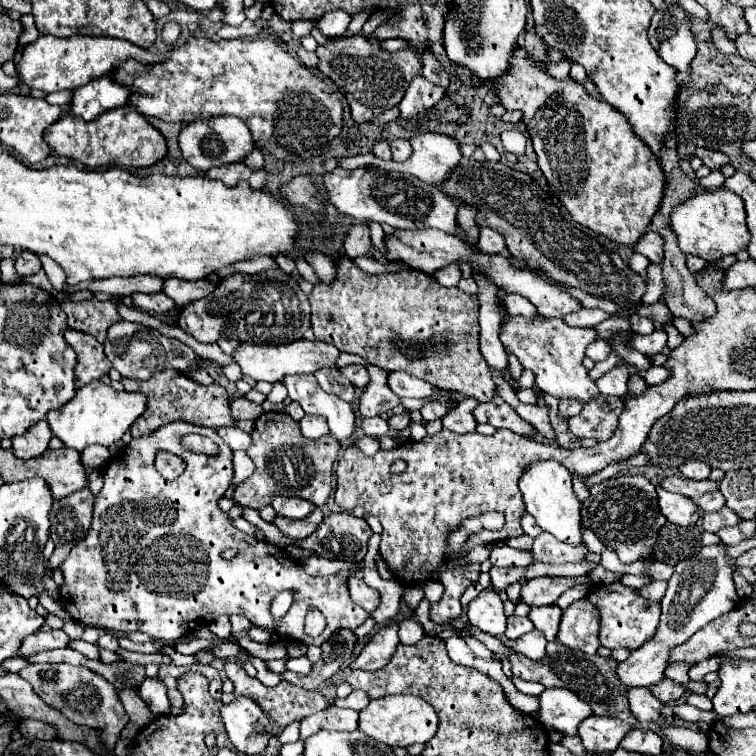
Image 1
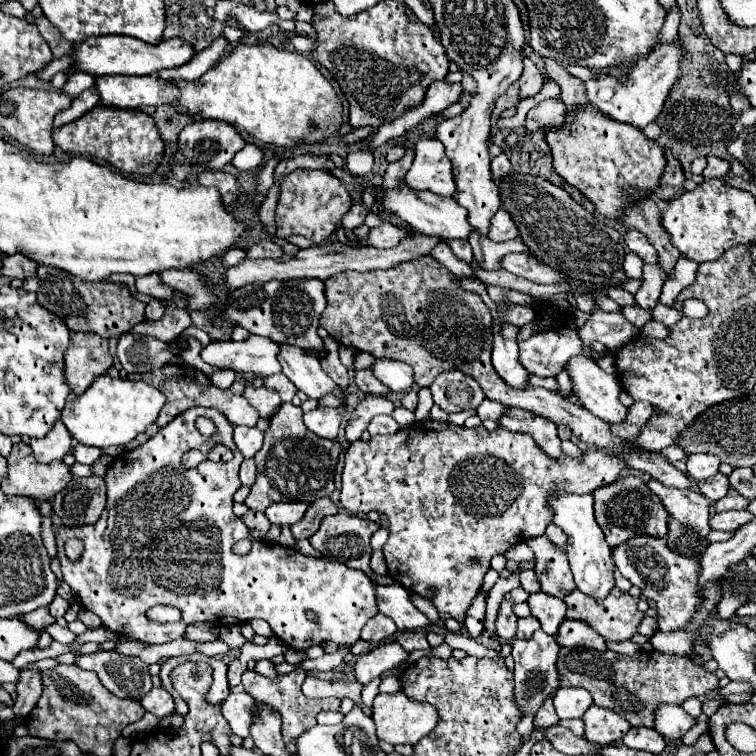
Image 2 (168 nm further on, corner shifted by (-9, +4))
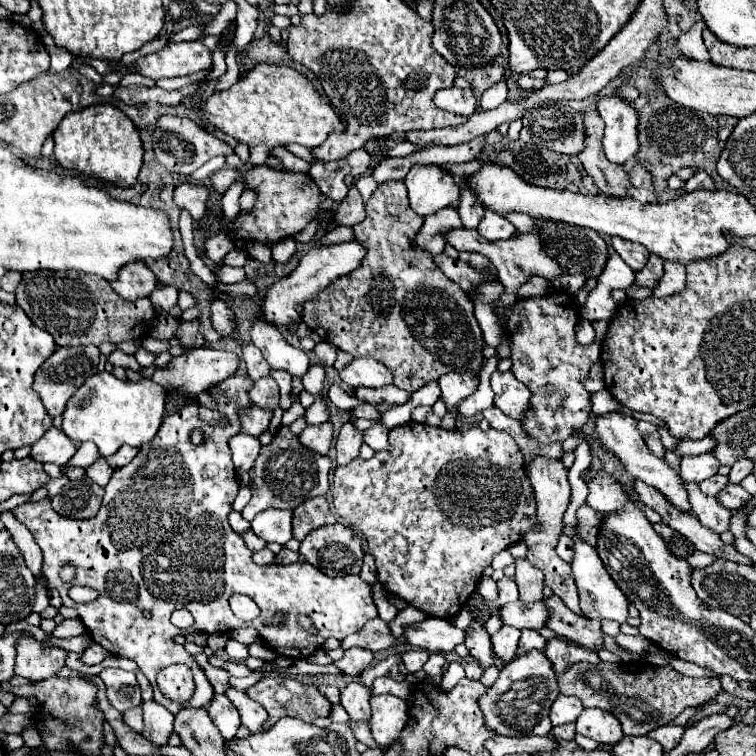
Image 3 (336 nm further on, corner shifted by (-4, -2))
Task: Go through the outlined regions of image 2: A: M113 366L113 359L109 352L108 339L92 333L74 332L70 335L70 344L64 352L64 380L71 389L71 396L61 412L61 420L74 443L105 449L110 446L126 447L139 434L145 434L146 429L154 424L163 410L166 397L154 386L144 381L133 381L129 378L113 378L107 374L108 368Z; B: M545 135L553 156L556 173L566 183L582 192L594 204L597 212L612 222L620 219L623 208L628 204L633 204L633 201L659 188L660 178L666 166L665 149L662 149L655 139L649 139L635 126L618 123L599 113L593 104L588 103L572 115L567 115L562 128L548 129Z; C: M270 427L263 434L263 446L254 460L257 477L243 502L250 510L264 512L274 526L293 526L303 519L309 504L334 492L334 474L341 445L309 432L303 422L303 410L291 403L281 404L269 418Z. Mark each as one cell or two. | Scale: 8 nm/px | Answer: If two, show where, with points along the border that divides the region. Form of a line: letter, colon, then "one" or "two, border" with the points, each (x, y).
A: two, border (105, 373), (98, 375), (83, 392), (71, 396)
B: one
C: two, border (308, 504), (303, 501), (277, 501), (271, 503), (263, 511)

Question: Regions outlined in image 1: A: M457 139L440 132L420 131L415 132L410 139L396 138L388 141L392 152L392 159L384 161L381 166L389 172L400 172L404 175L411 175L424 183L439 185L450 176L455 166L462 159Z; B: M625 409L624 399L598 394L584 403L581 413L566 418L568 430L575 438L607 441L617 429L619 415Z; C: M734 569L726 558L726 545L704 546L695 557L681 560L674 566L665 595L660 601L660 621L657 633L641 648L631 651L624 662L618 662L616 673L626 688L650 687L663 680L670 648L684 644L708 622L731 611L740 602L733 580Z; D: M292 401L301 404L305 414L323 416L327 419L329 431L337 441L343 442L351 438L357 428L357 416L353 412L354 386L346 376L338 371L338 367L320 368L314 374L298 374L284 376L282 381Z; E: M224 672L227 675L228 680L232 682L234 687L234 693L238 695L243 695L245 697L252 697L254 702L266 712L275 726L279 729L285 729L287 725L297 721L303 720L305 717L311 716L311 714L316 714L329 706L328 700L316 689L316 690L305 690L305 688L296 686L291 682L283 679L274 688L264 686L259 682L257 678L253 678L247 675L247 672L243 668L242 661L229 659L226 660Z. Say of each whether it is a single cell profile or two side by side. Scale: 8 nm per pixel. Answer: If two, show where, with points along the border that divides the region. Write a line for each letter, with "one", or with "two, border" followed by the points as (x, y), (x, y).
A: two, border (410, 139), (410, 154), (402, 161), (391, 160)
B: one
C: one
D: two, border (314, 374), (316, 382), (326, 393), (339, 395), (351, 403)
E: one

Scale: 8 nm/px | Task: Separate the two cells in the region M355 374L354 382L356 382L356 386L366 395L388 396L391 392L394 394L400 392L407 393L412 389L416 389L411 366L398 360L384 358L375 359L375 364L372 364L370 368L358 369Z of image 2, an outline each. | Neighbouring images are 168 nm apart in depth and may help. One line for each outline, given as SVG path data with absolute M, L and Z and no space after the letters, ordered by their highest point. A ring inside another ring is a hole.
M379 358L370 367L372 374L380 380L394 394L416 389L413 379L413 370L405 362Z
M370 368L358 369L355 374L354 382L364 394L372 396L388 396L391 394L389 386L385 386L380 380L377 380Z

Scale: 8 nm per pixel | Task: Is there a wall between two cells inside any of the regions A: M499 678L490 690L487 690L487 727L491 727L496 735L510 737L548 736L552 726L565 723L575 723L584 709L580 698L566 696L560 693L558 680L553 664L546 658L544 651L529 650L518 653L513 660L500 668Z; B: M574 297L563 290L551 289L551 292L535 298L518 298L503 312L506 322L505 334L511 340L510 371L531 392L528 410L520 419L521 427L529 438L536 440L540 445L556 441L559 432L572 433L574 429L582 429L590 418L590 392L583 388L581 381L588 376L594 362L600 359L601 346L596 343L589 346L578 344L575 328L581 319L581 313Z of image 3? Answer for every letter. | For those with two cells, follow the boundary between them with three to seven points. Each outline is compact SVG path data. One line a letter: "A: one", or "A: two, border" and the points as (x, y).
A: two, border (559, 692), (550, 705), (549, 721), (552, 725)
B: one

